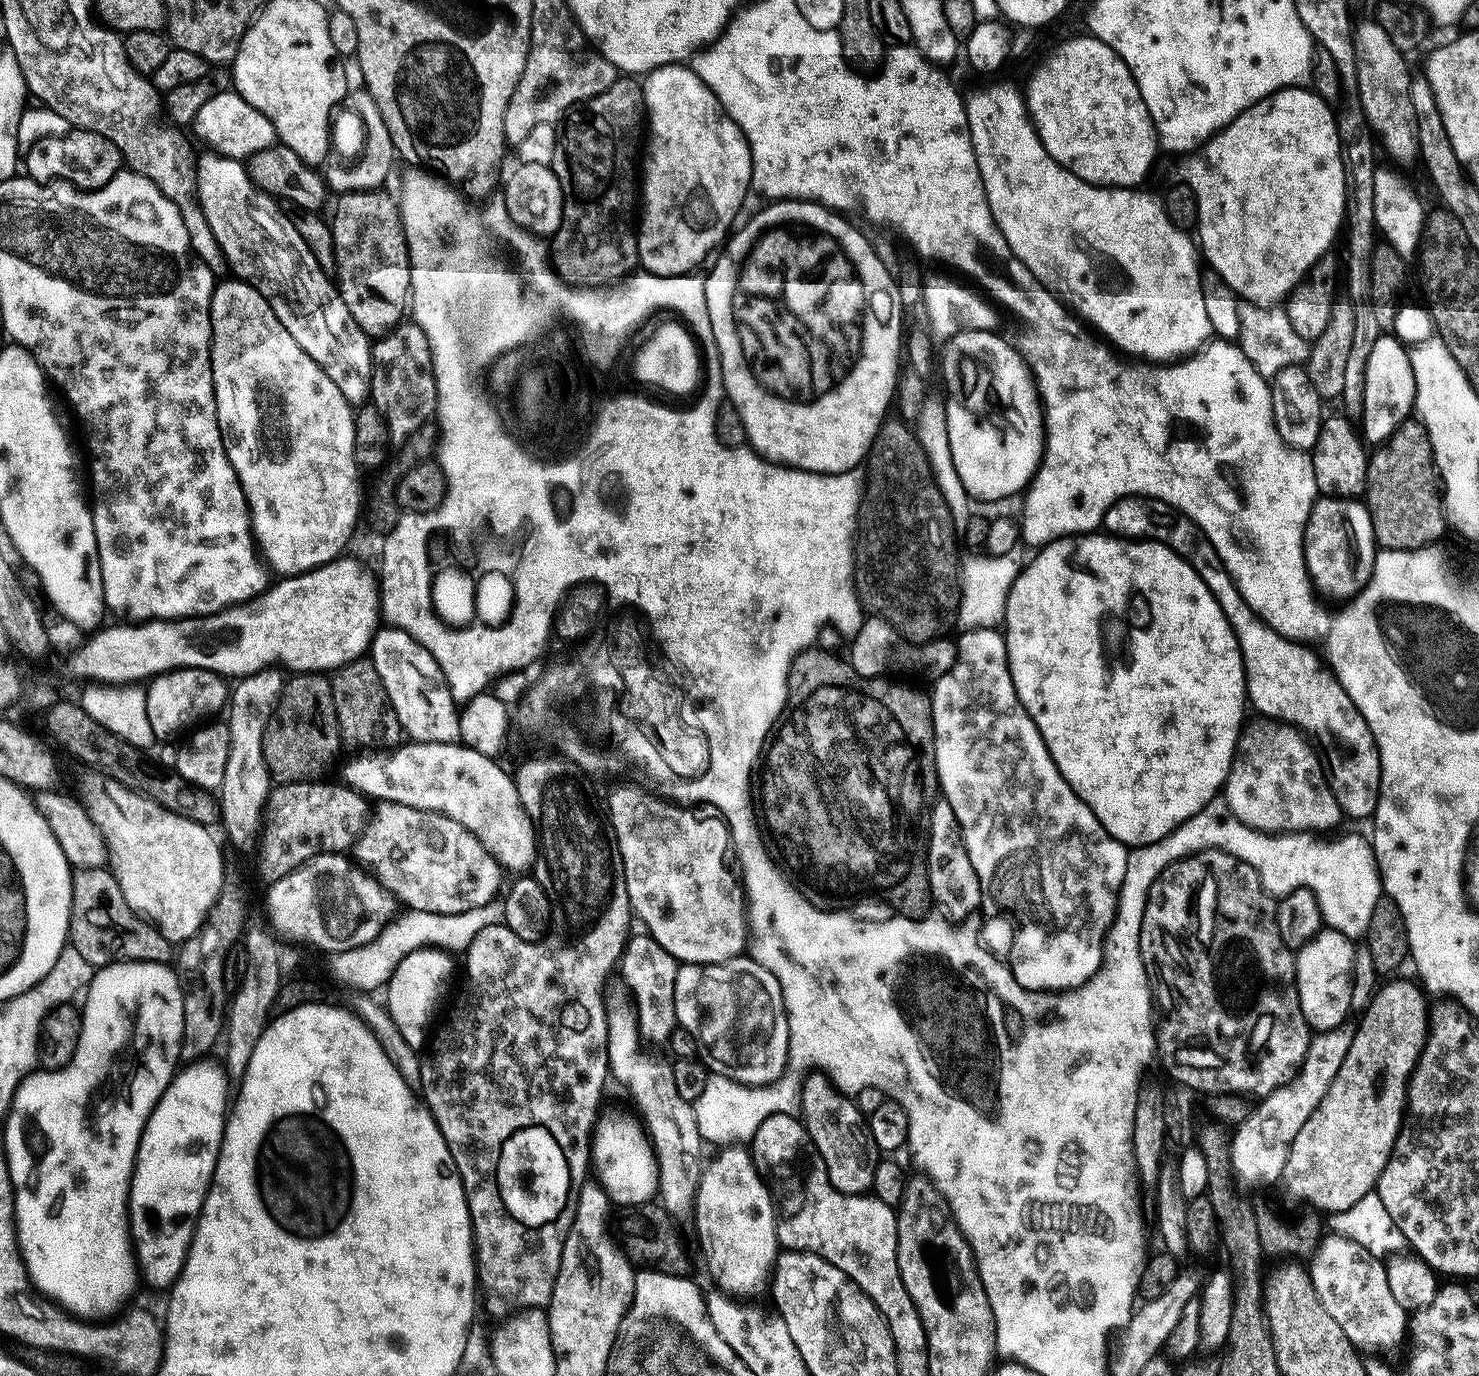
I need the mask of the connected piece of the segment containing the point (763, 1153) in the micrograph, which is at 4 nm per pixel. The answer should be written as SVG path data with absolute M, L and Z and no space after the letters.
M776 1112L770 1118L766 1118L766 1122L758 1126L755 1136L750 1141L750 1151L757 1169L768 1168L766 1183L772 1193L774 1211L778 1217L777 1241L785 1249L794 1252L812 1252L832 1263L838 1270L842 1270L876 1304L889 1326L893 1340L926 1340L926 1334L920 1336L920 1329L924 1327L922 1318L919 1317L910 1294L906 1292L898 1270L897 1213L893 1206L891 1208L884 1200L875 1200L872 1194L847 1196L845 1192L839 1192L826 1174L826 1162L822 1154L818 1154L808 1129L795 1115Z

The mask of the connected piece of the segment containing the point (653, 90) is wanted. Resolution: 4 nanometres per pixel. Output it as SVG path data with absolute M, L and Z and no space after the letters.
M678 63L655 68L653 72L649 72L643 77L642 87L644 89L644 106L646 109L646 148L648 144L648 153L645 156L643 153L642 156L642 208L644 204L644 213L641 216L639 213L638 216L638 235L636 238L636 245L640 251L638 264L643 271L653 272L656 276L682 276L699 269L696 267L708 255L711 257L725 243L729 233L733 231L734 225L732 223L735 222L736 215L739 214L740 207L743 206L744 199L747 198L748 192L750 193L752 188L752 151L744 150L744 156L734 156L732 160L724 160L724 148L716 140L716 130L722 128L722 126L714 126L714 124L704 126L704 124L700 124L696 120L696 118L702 118L704 112L710 112L712 114L712 122L714 122L714 105L719 103L719 100L710 90L710 86L706 86L706 82L698 76L691 66Z

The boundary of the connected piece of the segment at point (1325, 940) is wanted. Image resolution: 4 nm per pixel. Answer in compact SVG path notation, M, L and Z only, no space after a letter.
M1321 930L1305 940L1295 953L1296 985L1300 995L1300 1009L1306 1018L1309 1029L1325 1032L1338 1028L1349 1019L1348 1011L1352 1008L1352 944L1340 932Z

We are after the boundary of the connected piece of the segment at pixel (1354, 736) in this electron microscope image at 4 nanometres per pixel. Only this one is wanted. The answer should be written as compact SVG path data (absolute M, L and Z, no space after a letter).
M1123 496L1115 500L1106 510L1102 525L1105 533L1116 538L1123 538L1133 542L1138 540L1153 540L1155 544L1164 544L1174 554L1178 554L1192 569L1206 582L1210 594L1222 606L1222 614L1226 614L1226 622L1236 635L1236 641L1242 654L1244 663L1244 683L1246 696L1252 704L1264 716L1273 716L1276 720L1285 720L1288 724L1297 724L1304 732L1320 739L1319 747L1328 751L1326 756L1326 768L1328 784L1336 794L1336 800L1340 803L1343 815L1352 820L1364 820L1373 815L1376 807L1376 799L1380 797L1380 755L1374 742L1374 734L1370 726L1366 726L1366 718L1354 706L1350 694L1338 682L1338 678L1332 673L1331 667L1322 662L1307 647L1307 643L1290 640L1288 637L1278 634L1264 620L1257 616L1255 610L1244 601L1238 586L1232 581L1232 575L1224 569L1220 555L1214 550L1212 543L1206 538L1206 534L1196 525L1185 512L1179 512L1174 506L1170 506L1161 500L1155 500L1153 496Z

